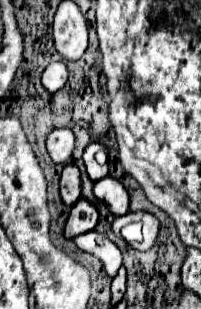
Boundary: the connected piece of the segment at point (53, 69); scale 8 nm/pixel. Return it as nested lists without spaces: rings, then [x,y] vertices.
[[[52,62],[48,64],[48,68],[42,74],[42,86],[48,92],[56,92],[60,90],[68,80],[68,68],[64,62]]]

